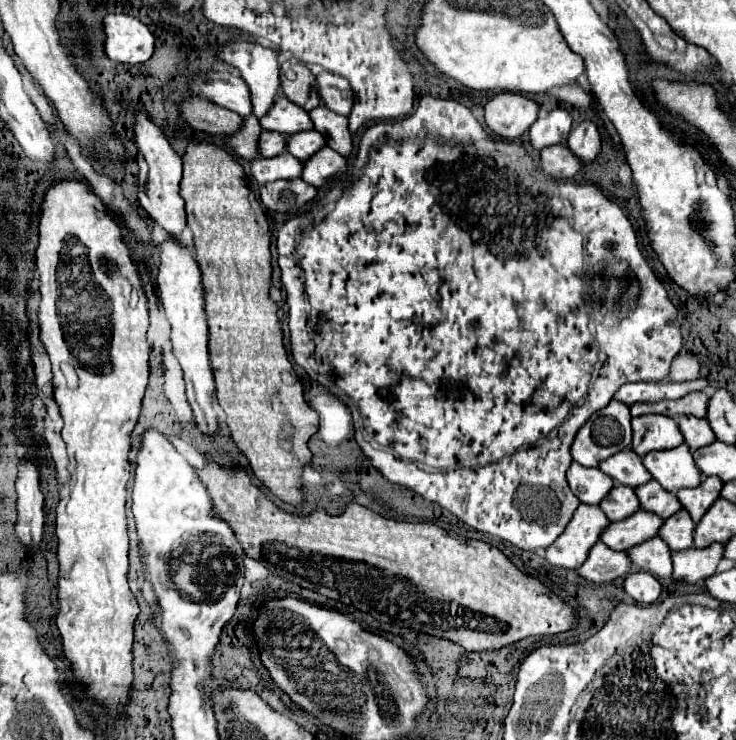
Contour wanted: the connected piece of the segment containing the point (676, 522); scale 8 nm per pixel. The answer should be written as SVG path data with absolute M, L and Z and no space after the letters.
M683 509L675 513L671 519L663 521L663 527L659 527L659 537L667 543L671 551L683 551L693 545L693 529L695 523L691 521L689 513Z

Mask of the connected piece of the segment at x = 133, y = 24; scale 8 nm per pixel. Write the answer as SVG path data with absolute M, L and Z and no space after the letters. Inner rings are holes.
M123 13L103 17L105 55L115 63L139 65L153 55L153 35L145 23Z

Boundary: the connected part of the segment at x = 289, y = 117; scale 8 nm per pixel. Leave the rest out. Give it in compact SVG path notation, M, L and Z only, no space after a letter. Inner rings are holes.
M283 95L275 97L273 107L267 111L267 115L259 119L259 123L265 131L277 131L281 135L293 135L299 131L313 129L309 113L285 99Z

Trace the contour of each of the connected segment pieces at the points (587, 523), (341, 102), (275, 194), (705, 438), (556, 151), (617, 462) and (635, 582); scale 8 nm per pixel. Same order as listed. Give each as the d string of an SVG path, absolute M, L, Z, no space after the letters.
M579 505L567 523L563 535L545 549L545 559L563 569L577 569L587 559L589 549L599 541L599 535L609 525L605 513L595 505Z
M327 71L319 73L315 77L315 85L319 91L321 105L329 107L331 111L339 115L349 115L353 107L353 91L347 79L341 79L339 75L331 75Z
M291 179L291 181L273 181L261 187L259 199L263 205L271 211L281 213L293 213L293 209L301 209L305 203L313 201L317 195L317 189L305 183L303 179Z
M683 415L683 417L677 417L677 425L679 425L685 445L689 449L699 449L699 447L711 445L715 441L715 433L711 431L707 419Z
M559 143L541 149L541 167L555 179L571 179L581 171L583 163L571 155L571 149L565 143Z
M631 449L629 451L621 451L619 455L613 455L611 459L605 459L599 469L603 473L607 473L613 481L619 481L627 487L639 487L647 481L651 481L651 475L647 473L647 469L643 469L641 457L635 455Z
M645 571L629 573L623 583L623 589L631 599L635 599L637 603L645 603L645 605L655 603L657 597L661 595L659 581L653 575L647 575Z

